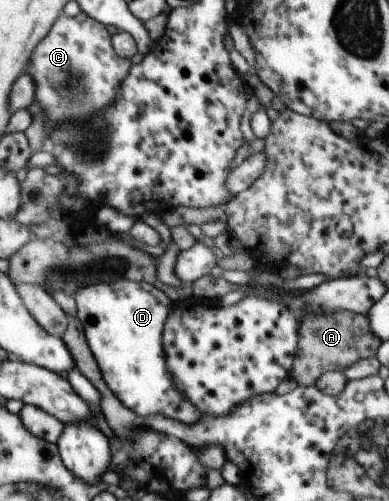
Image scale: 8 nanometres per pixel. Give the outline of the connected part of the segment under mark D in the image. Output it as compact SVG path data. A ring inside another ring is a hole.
M118 279L111 283L95 282L78 287L72 295L76 303L76 318L84 327L84 336L99 368L105 385L111 393L127 408L133 411L137 418L149 414L161 414L166 418L193 425L200 420L201 415L195 406L192 406L174 388L166 365L161 347L162 329L168 319L174 299L170 298L168 291L145 282L136 282L128 279Z

